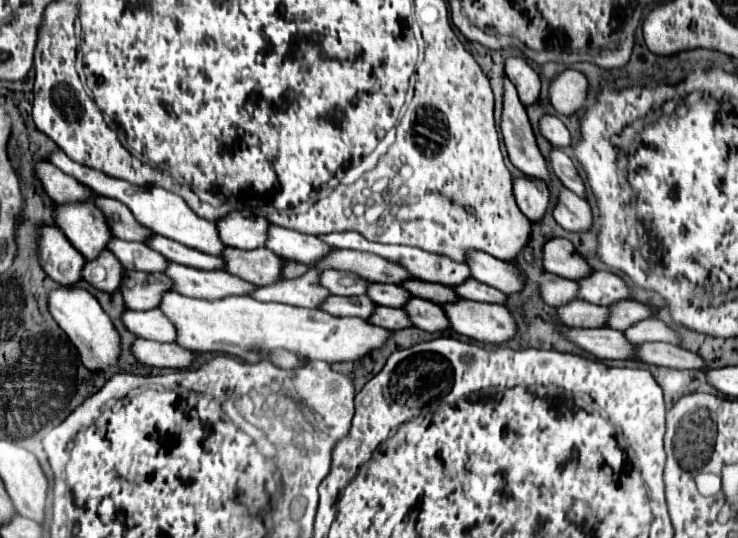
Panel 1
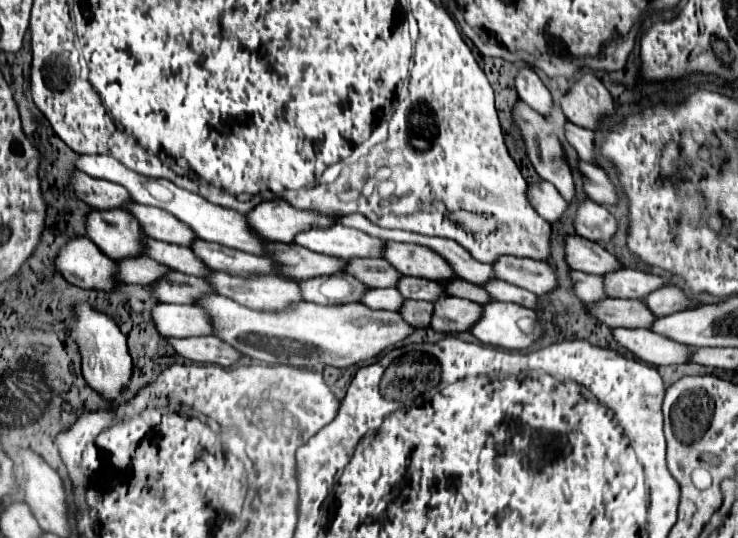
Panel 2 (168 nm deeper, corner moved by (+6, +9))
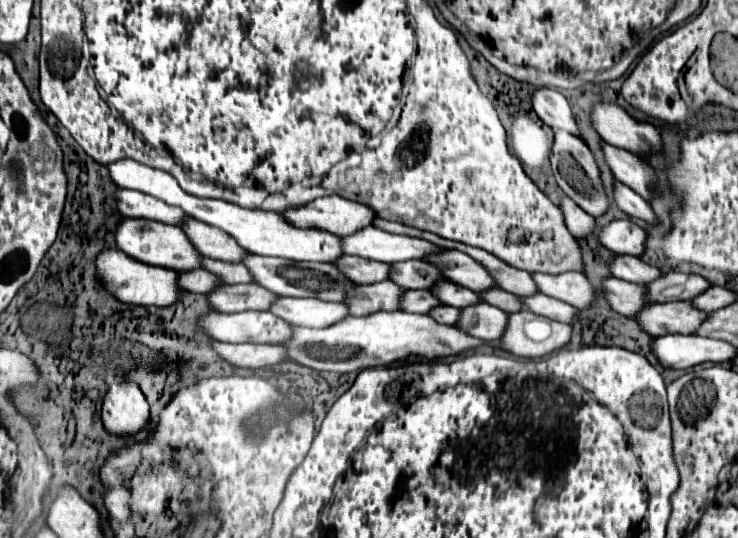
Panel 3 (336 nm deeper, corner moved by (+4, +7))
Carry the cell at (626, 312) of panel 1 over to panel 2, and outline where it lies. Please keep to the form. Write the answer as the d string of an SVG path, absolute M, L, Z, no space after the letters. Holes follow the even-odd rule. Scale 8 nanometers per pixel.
M667 285L663 289L657 289L655 293L641 297L641 303L649 305L649 311L655 313L657 317L691 307L691 301L683 295L683 291L679 291L677 287L667 287Z

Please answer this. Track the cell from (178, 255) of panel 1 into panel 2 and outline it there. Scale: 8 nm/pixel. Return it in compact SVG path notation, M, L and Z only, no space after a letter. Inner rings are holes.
M201 239L191 241L191 251L209 267L209 269L221 269L227 273L265 273L265 275L275 275L273 273L273 263L267 257L251 255L239 249L229 249L217 243L207 243Z

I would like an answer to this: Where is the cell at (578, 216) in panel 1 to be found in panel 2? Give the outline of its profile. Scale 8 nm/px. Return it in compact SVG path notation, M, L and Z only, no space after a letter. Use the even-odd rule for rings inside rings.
M585 199L585 201L579 201L577 205L573 227L577 235L589 241L603 243L617 229L617 221L603 205Z

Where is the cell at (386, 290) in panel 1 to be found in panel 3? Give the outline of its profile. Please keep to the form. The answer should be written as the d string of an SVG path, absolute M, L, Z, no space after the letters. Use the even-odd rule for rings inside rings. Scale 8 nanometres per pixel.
M451 281L441 283L439 287L433 287L431 291L435 291L435 295L439 295L439 299L443 299L445 305L455 305L455 307L469 307L483 301L479 293L473 293Z

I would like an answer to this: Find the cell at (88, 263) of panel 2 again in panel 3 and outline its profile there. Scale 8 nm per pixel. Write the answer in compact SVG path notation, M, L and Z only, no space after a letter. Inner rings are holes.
M107 249L97 257L97 273L105 287L123 303L135 305L155 305L155 307L171 307L179 301L183 289L179 287L179 273L167 267L147 265L129 255L123 255L119 249Z

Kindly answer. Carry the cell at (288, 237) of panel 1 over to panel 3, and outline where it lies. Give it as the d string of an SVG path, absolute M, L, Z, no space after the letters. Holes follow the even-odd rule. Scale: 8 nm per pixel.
M365 227L355 235L343 239L343 249L349 255L359 255L373 261L385 263L401 263L409 259L425 259L427 255L437 255L445 251L425 239L407 237L407 235L393 235L379 227Z

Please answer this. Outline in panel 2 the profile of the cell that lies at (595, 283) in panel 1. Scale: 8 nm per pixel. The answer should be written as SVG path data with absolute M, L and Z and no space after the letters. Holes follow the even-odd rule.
M625 267L603 275L603 285L605 285L607 297L621 297L621 299L645 297L651 291L655 291L667 283L669 281L663 277L635 271L635 269L625 269Z

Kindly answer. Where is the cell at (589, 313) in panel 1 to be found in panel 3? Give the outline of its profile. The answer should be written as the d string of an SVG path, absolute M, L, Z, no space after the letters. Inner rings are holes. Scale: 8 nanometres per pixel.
M691 301L653 303L637 315L637 323L653 337L667 333L691 335L699 329L703 319L707 319L707 313L697 309Z

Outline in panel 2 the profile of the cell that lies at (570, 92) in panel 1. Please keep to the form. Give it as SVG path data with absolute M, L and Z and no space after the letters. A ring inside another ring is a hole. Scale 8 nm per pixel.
M583 73L575 79L559 105L571 123L589 129L595 129L605 113L613 113L611 95L593 73Z

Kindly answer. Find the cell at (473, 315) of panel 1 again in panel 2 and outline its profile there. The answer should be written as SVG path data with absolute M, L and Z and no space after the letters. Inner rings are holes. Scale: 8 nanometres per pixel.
M489 301L481 305L483 313L469 331L481 341L503 349L527 349L539 335L541 325L537 323L531 333L525 333L519 327L519 319L531 317L531 309L517 303Z

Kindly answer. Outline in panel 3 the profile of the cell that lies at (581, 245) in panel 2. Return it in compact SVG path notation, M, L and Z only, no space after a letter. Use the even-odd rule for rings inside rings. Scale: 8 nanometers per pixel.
M617 255L613 261L611 261L611 273L613 277L617 279L623 279L623 281L631 281L631 283L651 283L655 279L659 279L663 273L661 269L645 263L643 259L639 257L627 257L627 255Z

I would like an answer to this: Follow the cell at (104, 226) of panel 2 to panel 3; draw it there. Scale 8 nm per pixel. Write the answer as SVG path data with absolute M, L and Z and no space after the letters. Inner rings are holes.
M123 219L121 225L117 227L117 247L131 255L133 259L139 259L143 263L159 265L159 267L169 267L175 271L193 271L201 267L203 255L195 249L195 245L189 241L189 237L183 233L181 227L175 225L165 225L159 221L151 219Z

